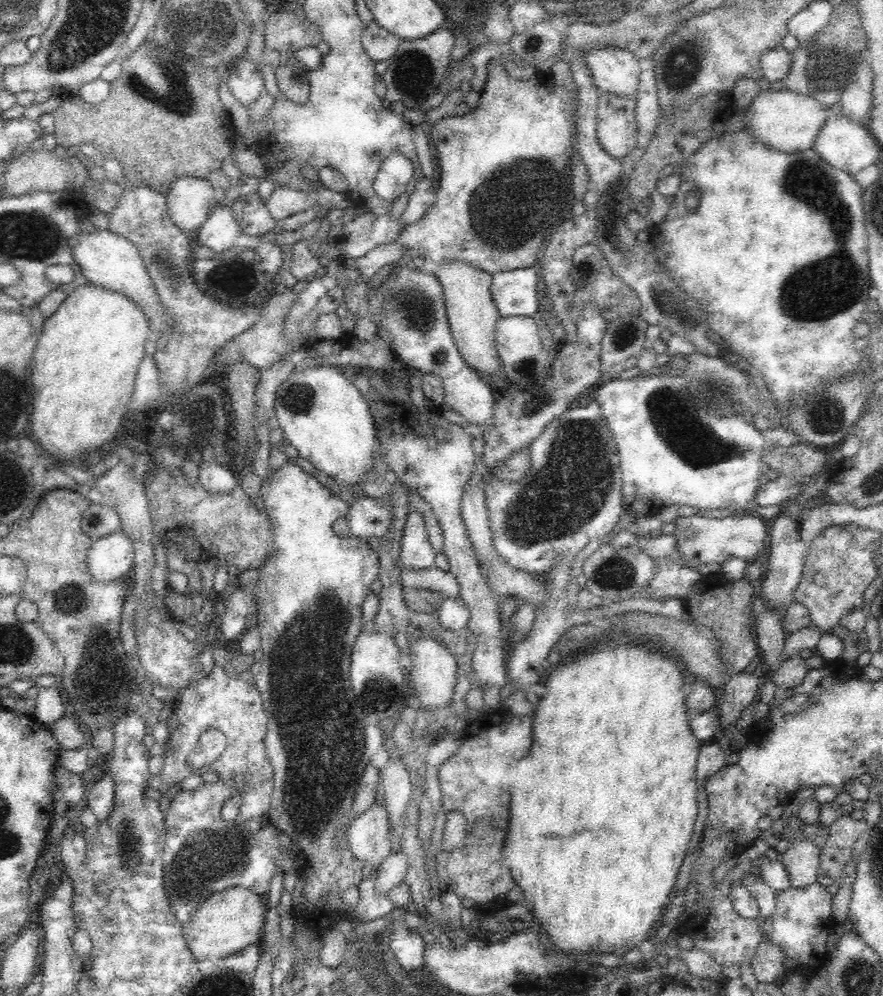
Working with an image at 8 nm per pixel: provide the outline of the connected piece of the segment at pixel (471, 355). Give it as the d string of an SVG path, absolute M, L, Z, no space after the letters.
M465 262L440 264L435 274L443 285L449 327L465 363L484 377L497 374L502 369L495 345L495 328L500 316L490 293L492 274Z

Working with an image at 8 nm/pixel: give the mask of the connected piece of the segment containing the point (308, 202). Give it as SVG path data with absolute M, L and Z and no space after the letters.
M275 187L265 204L272 219L278 222L298 212L302 213L315 208L318 205L316 202L318 202L318 196L313 196L312 191Z

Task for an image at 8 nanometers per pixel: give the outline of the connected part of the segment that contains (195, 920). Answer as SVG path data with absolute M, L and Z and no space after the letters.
M234 886L211 893L197 908L189 922L183 925L182 932L195 960L211 965L224 961L249 944L260 943L266 914L267 904L262 903L259 894L254 894L242 886Z

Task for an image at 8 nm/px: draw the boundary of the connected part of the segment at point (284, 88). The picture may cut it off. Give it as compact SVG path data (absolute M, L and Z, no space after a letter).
M280 49L279 65L275 68L275 76L279 92L296 104L304 104L309 97L308 67L298 61L295 53L288 49Z

